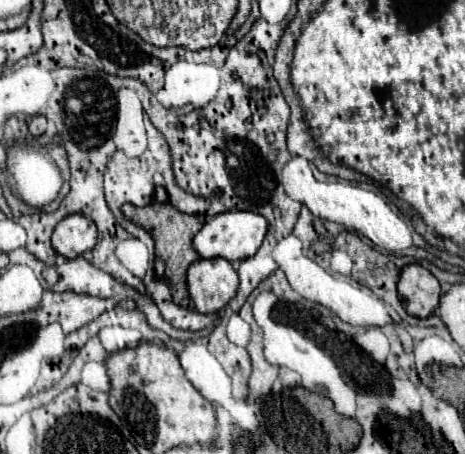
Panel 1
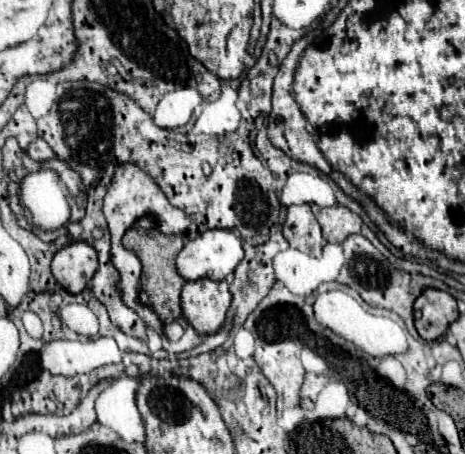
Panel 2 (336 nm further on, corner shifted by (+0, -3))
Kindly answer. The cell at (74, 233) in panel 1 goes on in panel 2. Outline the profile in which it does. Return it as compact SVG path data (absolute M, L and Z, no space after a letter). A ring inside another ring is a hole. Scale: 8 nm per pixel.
M72 241L64 249L60 249L52 259L52 275L72 295L88 289L96 269L96 249L84 241Z

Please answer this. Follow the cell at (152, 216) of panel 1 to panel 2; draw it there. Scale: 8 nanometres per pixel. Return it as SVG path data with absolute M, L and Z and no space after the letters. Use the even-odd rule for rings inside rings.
M130 229L130 231L126 231L122 245L126 249L130 249L132 253L136 253L136 257L142 263L142 287L144 287L144 293L150 297L150 307L154 309L154 313L160 317L160 321L164 325L178 321L182 317L180 291L184 285L184 279L176 271L176 255L184 247L182 237L180 235L164 235L158 229L150 229L150 231Z

